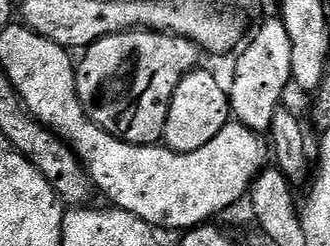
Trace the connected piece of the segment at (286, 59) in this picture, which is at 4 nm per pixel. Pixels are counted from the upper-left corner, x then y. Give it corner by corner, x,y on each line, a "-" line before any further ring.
279,17
265,20
243,51
237,55
235,80
229,92
230,112
236,122
263,135
271,131
271,121
280,110
280,101
286,89
292,84
292,46
286,26

